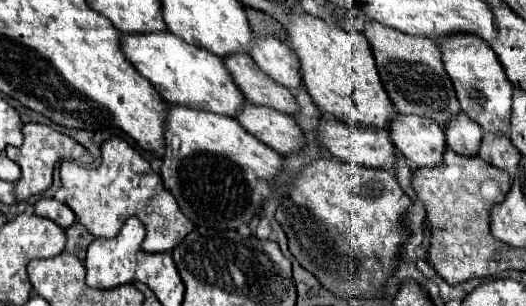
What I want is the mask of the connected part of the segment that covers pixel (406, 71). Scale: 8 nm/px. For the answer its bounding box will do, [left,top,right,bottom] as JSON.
[364,21,460,125]

